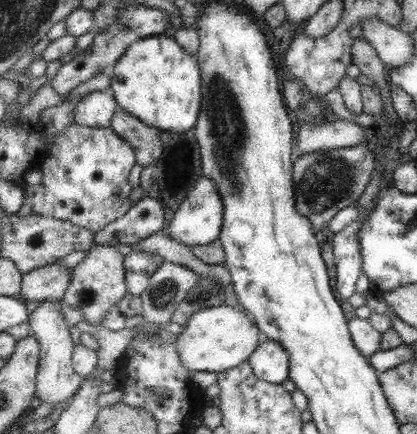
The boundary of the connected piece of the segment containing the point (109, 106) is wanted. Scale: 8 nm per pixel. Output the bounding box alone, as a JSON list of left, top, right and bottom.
[72,89,119,128]

